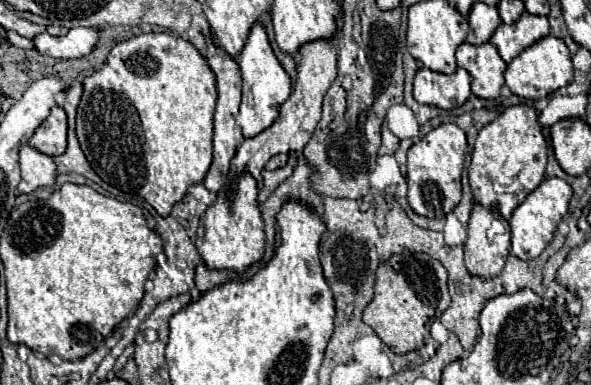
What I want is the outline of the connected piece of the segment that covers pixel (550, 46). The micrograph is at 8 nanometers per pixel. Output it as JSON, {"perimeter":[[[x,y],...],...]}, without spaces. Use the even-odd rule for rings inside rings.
{"perimeter":[[[553,35],[543,37],[541,41],[537,41],[529,49],[525,49],[521,55],[517,55],[509,63],[509,67],[505,71],[505,81],[513,95],[531,99],[531,101],[539,101],[539,99],[551,95],[553,91],[569,85],[573,81],[573,63],[571,63],[567,45]]]}

